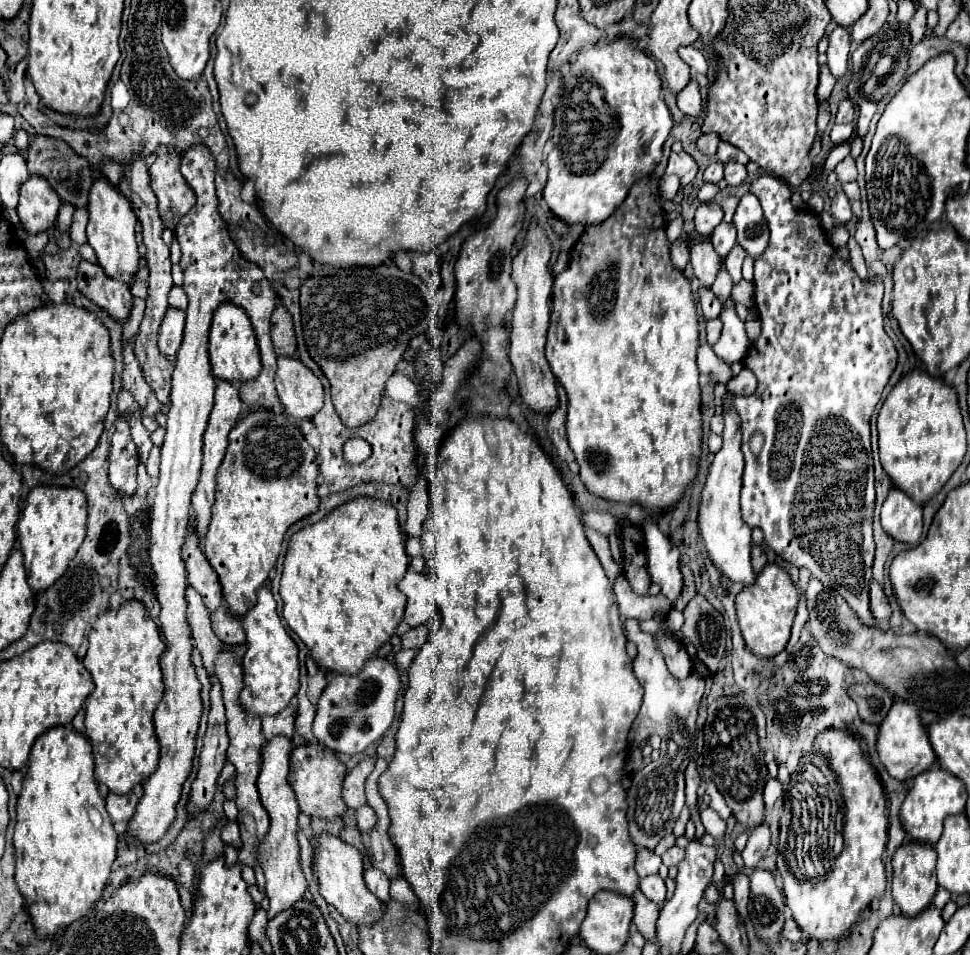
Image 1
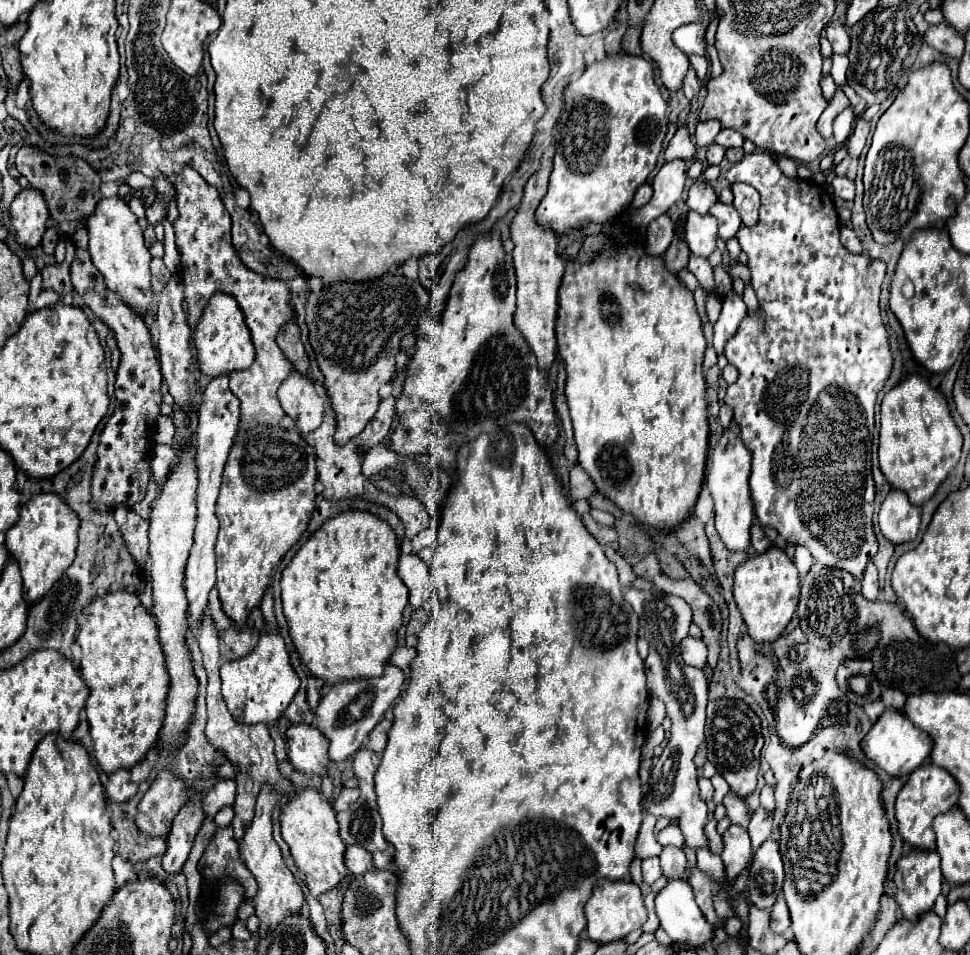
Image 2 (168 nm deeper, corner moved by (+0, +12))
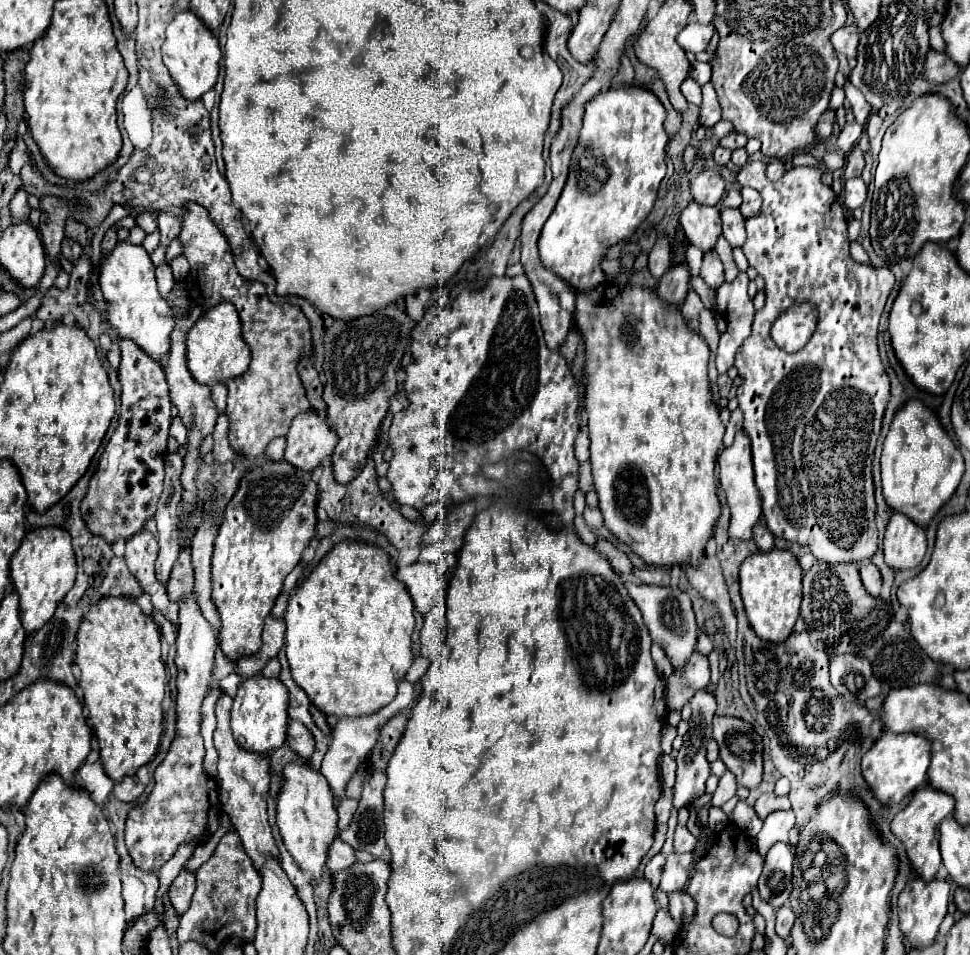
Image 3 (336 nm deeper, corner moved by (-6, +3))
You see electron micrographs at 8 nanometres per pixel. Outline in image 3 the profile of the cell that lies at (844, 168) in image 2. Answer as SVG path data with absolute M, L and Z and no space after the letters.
M855 146L851 150L851 154L847 156L847 164L845 164L845 174L843 178L849 180L849 178L855 178L855 176L861 176L861 170L865 166L865 160L863 160L863 152L859 146Z

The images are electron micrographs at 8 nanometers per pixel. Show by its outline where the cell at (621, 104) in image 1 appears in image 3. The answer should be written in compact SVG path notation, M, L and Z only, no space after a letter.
M621 86L617 90L611 88L607 92L597 94L585 106L583 128L579 134L579 144L573 152L573 164L569 180L565 184L565 192L561 194L561 200L557 202L539 236L539 254L543 266L565 282L569 282L573 290L589 292L605 284L605 272L601 268L601 262L607 250L617 242L633 236L639 224L653 210L659 184L667 172L665 148L669 138L665 134L663 122L665 108L659 98L653 92L637 86Z

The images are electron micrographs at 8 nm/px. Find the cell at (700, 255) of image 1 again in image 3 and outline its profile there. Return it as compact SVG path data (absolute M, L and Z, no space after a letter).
M691 200L689 206L681 212L679 224L687 240L705 252L711 250L721 236L721 216L717 206L703 206Z

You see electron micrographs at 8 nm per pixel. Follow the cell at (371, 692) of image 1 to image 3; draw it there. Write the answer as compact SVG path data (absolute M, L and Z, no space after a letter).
M401 680L399 684L399 692L395 696L395 700L391 704L387 704L385 708L381 708L381 712L375 712L373 716L357 716L357 718L341 718L331 734L331 746L323 758L323 764L321 764L321 774L327 778L329 782L329 788L333 792L335 798L343 800L345 798L345 788L347 788L347 782L351 780L351 776L355 774L355 770L361 766L361 762L367 758L367 754L373 750L373 744L377 742L377 736L379 736L379 730L381 726L391 718L395 716L399 710L403 710L405 706L409 706L413 700L413 686L407 682L407 680Z

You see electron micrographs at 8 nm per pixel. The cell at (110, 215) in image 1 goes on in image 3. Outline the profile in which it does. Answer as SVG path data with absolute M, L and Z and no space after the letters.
M119 242L115 246L115 250L103 258L101 274L99 274L99 286L101 286L105 302L109 304L109 308L107 308L109 326L117 330L119 338L133 340L153 360L163 362L163 358L169 356L169 348L171 348L171 332L175 328L175 310L171 310L171 304L165 298L161 298L159 290L157 290L155 266L153 266L147 250L143 246L131 246L129 242Z

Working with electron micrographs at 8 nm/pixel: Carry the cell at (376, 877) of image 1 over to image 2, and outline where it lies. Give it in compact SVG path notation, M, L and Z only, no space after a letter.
M349 847L347 849L347 867L355 875L365 875L367 871L373 871L373 857L371 853L363 851L363 847Z

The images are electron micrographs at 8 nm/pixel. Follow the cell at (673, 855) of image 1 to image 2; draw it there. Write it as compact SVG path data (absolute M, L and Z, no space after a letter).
M667 845L667 847L663 847L659 859L661 859L663 873L665 873L669 879L675 879L675 877L681 877L681 875L683 875L685 865L687 865L687 859L685 859L683 849L673 847L673 845Z

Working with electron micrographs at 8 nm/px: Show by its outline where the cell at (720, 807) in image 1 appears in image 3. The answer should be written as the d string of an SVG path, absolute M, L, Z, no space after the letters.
M727 770L727 772L719 778L719 786L717 786L715 794L713 794L711 804L713 804L713 806L723 806L729 798L733 798L733 796L735 796L735 790L737 790L735 776L733 776L733 772L729 772L729 770Z

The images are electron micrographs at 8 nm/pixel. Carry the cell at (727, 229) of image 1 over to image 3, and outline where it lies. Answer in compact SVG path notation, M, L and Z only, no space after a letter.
M733 208L721 210L721 220L723 220L723 236L727 238L727 242L733 248L743 246L747 234L745 234L745 218L741 216L741 212Z

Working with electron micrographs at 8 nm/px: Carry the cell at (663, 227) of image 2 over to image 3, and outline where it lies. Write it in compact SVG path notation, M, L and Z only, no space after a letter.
M665 238L657 240L657 244L653 246L651 254L649 254L649 272L655 280L659 280L667 268L671 264L671 248L669 248L669 242Z

